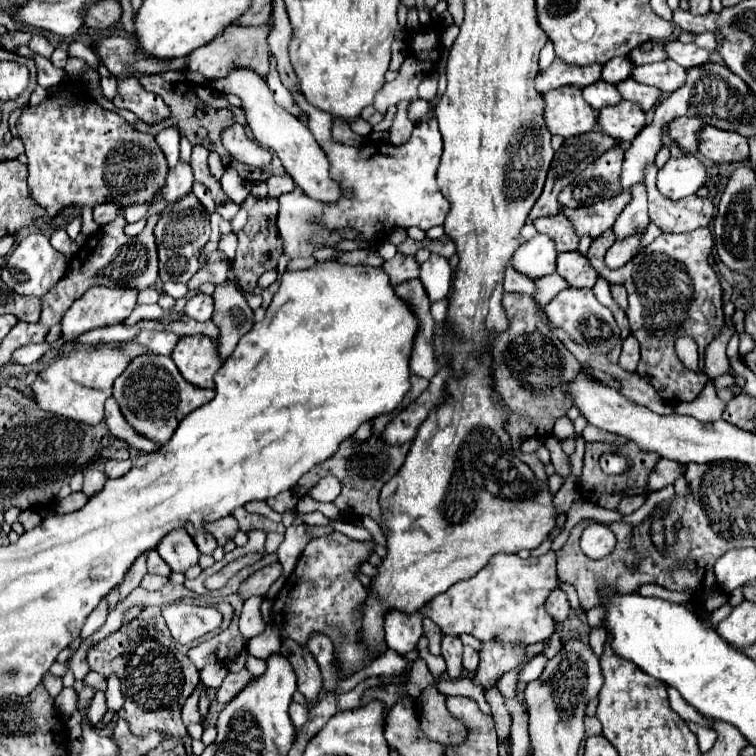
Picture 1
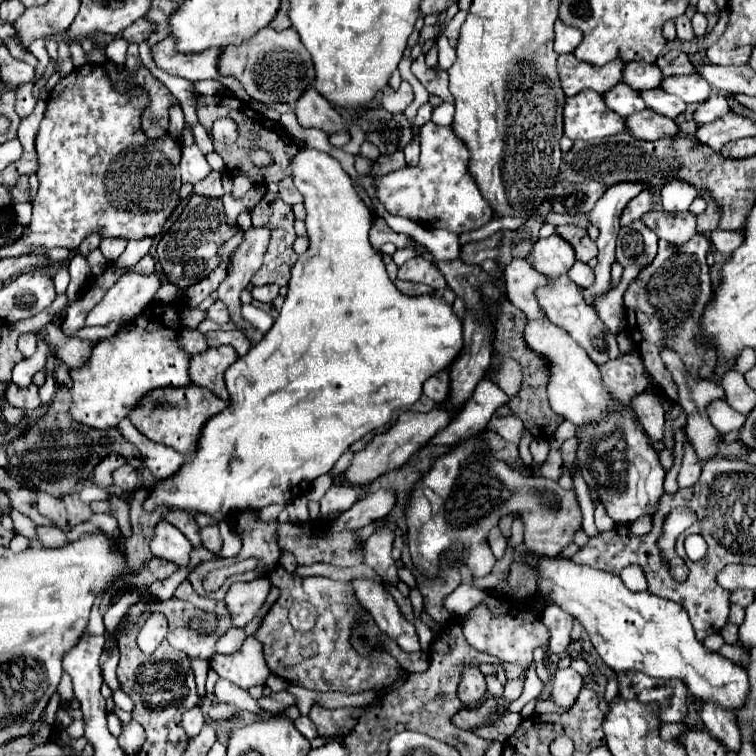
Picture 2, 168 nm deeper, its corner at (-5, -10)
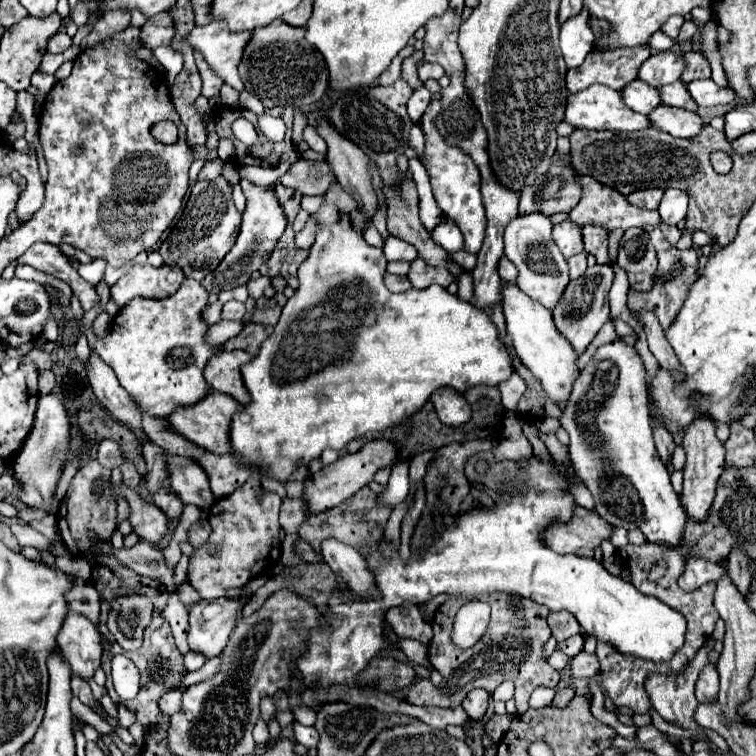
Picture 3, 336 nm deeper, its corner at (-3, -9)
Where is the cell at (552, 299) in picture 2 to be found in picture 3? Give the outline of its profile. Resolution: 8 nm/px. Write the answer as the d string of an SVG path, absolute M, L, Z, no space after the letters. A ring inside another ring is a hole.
M531 212L525 216L513 218L505 228L505 256L517 266L517 286L537 302L541 302L545 308L551 310L555 302L563 296L563 290L569 282L569 268L567 262L557 248L557 244L551 238L551 220L545 214Z

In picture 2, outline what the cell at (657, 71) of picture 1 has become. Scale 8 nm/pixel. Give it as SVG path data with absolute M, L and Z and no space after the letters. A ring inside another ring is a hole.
M697 75L665 77L659 89L681 97L685 103L703 103L711 95L709 83L705 83L705 79L697 79Z

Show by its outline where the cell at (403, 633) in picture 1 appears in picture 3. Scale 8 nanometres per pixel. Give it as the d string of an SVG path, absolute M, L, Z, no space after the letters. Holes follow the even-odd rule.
M329 538L321 544L321 554L325 562L331 566L331 570L349 582L355 594L379 598L379 592L373 586L373 576L367 570L367 562L355 548L335 538Z

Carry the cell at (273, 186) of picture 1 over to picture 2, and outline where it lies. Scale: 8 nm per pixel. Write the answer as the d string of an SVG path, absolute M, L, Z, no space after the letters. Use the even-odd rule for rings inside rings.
M285 181L285 185L281 187L283 183L279 183L279 195L281 195L281 199L287 203L287 205L295 205L295 203L299 203L301 201L301 193L293 187L293 185L287 185L287 181Z

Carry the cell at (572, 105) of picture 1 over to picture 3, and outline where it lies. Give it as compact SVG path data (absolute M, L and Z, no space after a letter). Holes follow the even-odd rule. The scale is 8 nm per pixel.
M593 84L587 90L581 90L577 94L569 94L567 98L567 110L565 110L565 122L573 124L575 128L591 128L591 130L645 130L651 126L651 120L645 114L637 114L631 108L625 106L623 94L619 90L613 90L603 84Z

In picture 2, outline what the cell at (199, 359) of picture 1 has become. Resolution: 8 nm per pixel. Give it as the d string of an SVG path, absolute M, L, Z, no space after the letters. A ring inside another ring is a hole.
M221 345L221 347L213 347L207 351L195 353L189 359L191 383L209 389L211 393L215 393L221 399L229 399L225 383L223 383L223 373L237 359L239 359L237 353L229 345Z

